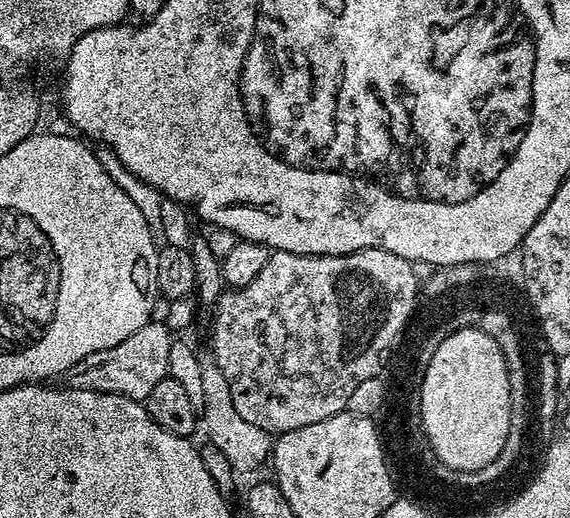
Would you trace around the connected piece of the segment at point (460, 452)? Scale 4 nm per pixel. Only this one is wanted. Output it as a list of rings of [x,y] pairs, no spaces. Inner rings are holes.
[[[463,331],[439,347],[435,363],[427,371],[427,387],[421,392],[421,414],[427,419],[435,452],[446,463],[481,463],[483,455],[491,455],[491,447],[499,447],[509,436],[507,376],[503,375],[503,359],[499,359],[495,343],[475,335],[475,331]]]

